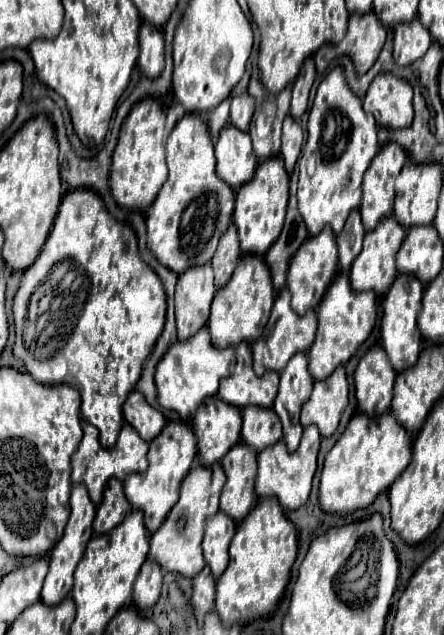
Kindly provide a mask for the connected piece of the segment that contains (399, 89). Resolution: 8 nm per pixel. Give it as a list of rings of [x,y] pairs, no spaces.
[[[390,73],[376,75],[364,97],[364,111],[370,113],[380,127],[408,127],[414,119],[410,83]]]

